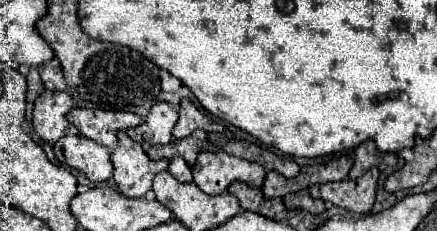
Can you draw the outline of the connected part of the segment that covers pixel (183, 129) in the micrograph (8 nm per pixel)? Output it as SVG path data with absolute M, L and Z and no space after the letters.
M189 99L181 101L181 109L179 109L179 121L173 129L173 137L181 139L191 135L195 129L201 129L207 125L207 115L203 115Z

